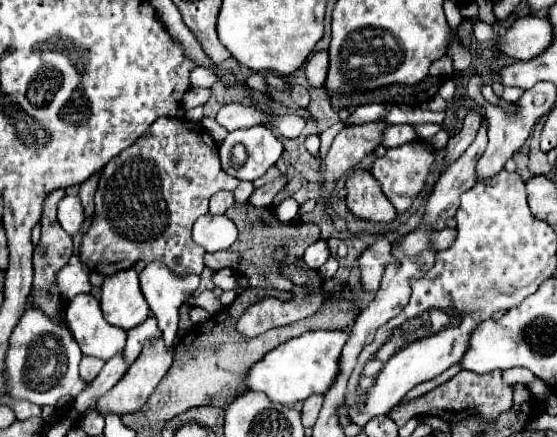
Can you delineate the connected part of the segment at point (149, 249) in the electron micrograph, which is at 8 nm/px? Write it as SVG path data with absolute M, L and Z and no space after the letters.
M160 117L146 135L142 135L132 147L116 155L100 173L100 185L96 191L96 213L82 237L80 259L96 273L112 275L122 269L130 269L136 261L162 261L176 275L200 275L204 269L204 249L194 245L190 231L200 215L208 213L210 197L220 191L234 191L238 179L226 175L220 167L218 145L210 133L198 123L198 131L184 119Z

